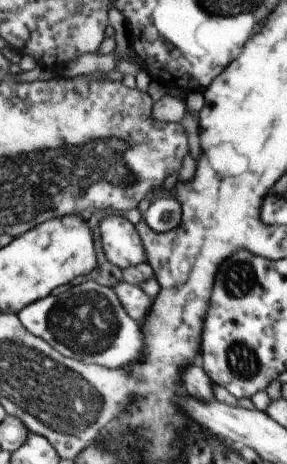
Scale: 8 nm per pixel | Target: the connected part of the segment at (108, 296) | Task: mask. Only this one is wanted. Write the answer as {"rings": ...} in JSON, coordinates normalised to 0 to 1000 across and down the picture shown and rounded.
{"rings":[[[324,603],[244,619],[237,627],[195,640],[167,636],[160,642],[125,647],[70,668],[59,681],[98,716],[160,733],[181,750],[230,772],[369,793],[453,793],[474,789],[502,767],[505,737],[491,700],[446,681],[390,621]]]}

